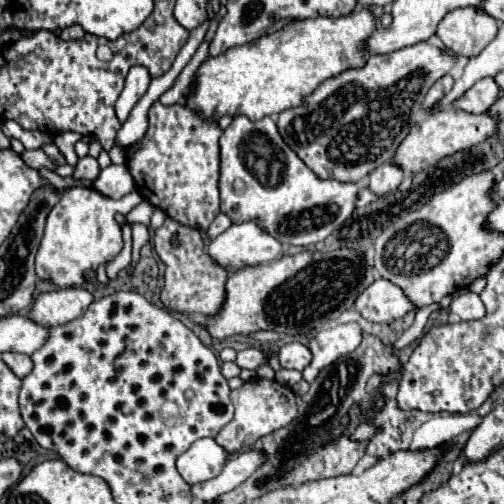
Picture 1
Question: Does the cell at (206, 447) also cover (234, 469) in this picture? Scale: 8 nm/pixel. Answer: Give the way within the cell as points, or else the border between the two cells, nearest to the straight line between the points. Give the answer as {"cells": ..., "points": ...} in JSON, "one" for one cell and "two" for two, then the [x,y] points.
{"cells":"two","points":[[190,485],[206,482],[218,476],[228,458]]}

